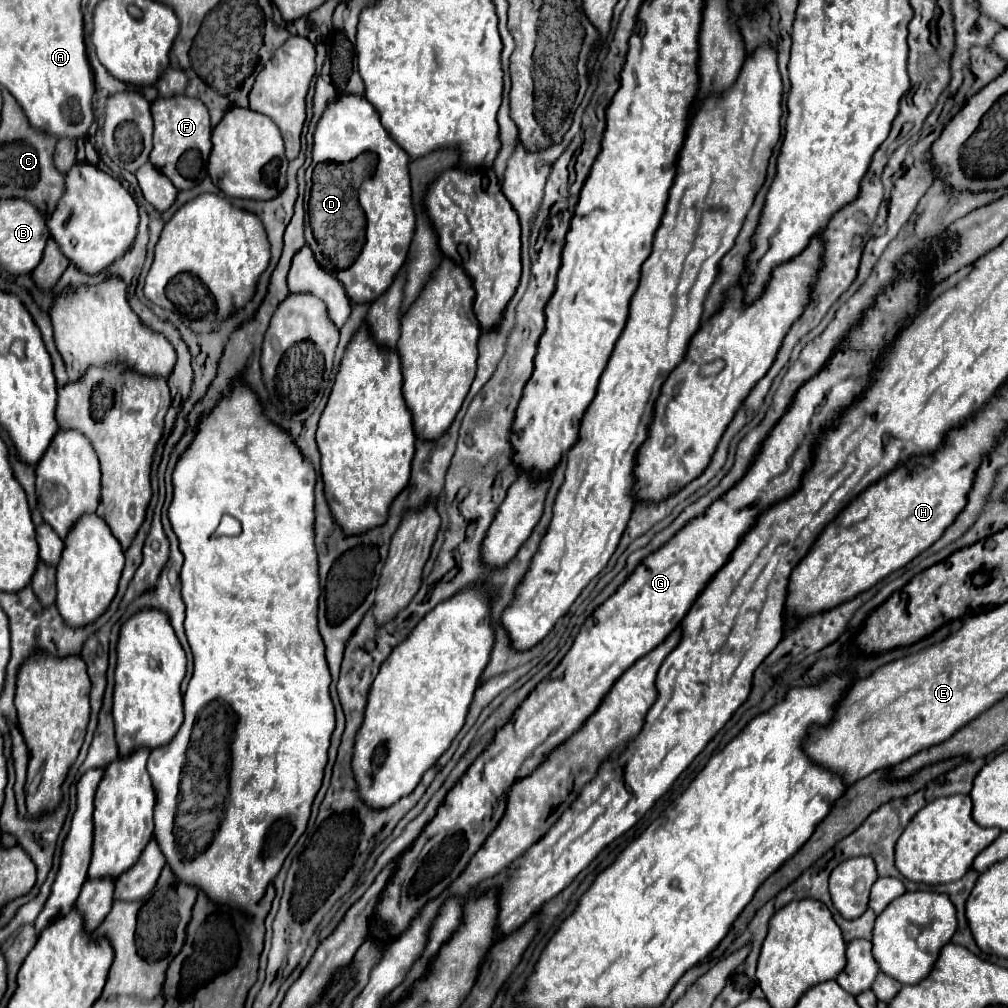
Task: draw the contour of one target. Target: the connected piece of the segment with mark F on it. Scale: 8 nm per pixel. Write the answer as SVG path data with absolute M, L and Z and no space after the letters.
M173 96L173 98L157 98L151 104L155 134L153 134L153 152L151 164L167 174L167 170L175 170L175 164L181 154L187 150L197 150L201 158L207 158L211 152L211 122L209 112L201 100L189 96Z

